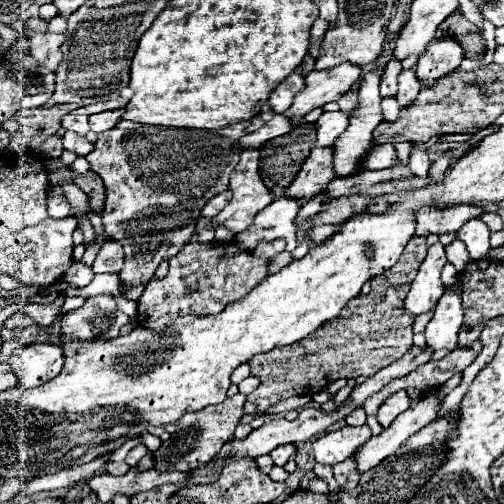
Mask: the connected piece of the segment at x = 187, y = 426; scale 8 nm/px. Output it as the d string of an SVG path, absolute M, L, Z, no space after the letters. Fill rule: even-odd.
M237 393L235 397L227 397L221 405L209 405L197 413L185 413L185 417L177 421L177 427L183 427L183 429L173 433L153 453L153 469L155 471L185 471L185 469L197 469L207 465L219 453L219 449L233 439L233 431L243 415L245 401L247 401L245 395Z

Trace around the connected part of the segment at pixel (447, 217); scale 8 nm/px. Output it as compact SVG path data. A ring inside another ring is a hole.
M459 205L459 207L451 207L445 211L433 209L433 207L425 207L417 211L417 229L415 235L445 235L445 233L457 233L465 221L483 215L485 209L477 207L477 205Z

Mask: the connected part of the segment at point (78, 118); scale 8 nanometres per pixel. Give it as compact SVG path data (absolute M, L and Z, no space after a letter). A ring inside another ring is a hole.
M67 115L67 117L63 117L61 127L63 127L65 131L75 131L77 135L85 137L89 132L88 120L89 117L87 117L87 115Z

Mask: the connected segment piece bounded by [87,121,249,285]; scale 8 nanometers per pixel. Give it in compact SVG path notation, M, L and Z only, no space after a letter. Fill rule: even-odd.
M119 121L113 129L99 133L95 149L87 155L91 169L105 183L105 209L103 225L109 239L117 239L125 249L125 265L119 273L125 285L141 285L151 279L155 269L163 259L173 257L185 243L189 243L195 221L203 205L217 193L229 187L229 177L239 161L239 139L245 137L249 123L229 125L219 131L201 131L201 129L165 129L149 127L133 121Z

